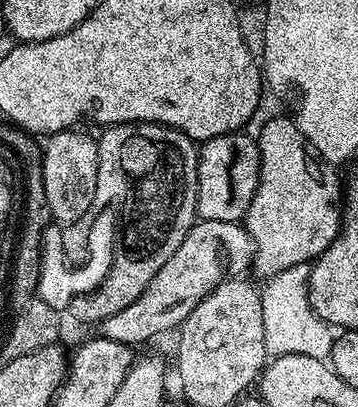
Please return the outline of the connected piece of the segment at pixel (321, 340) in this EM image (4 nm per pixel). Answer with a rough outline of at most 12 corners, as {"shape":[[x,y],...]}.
{"shape":[[310,266],[261,291],[267,355],[329,359],[336,334],[310,307]]}

